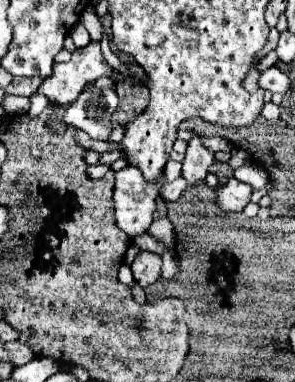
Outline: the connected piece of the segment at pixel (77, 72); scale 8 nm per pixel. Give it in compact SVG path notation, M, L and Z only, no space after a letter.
M89 43L83 49L75 49L71 61L55 63L53 77L43 81L37 93L45 95L51 105L71 105L87 83L99 77L111 77L113 69L101 55L99 43Z

